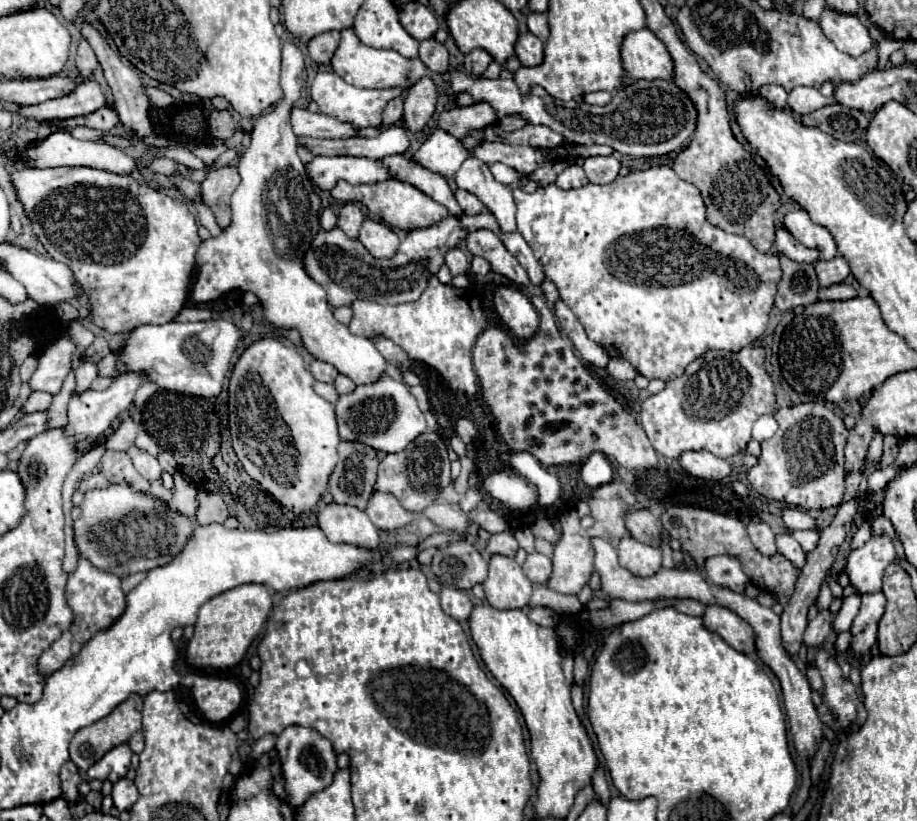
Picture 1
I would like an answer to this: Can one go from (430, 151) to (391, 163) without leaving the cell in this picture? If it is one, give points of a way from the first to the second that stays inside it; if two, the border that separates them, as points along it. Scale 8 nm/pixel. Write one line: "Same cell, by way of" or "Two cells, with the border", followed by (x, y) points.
Two cells, with the border (412, 158), (415, 162), (419, 162), (425, 168), (441, 174), (441, 176), (450, 181)

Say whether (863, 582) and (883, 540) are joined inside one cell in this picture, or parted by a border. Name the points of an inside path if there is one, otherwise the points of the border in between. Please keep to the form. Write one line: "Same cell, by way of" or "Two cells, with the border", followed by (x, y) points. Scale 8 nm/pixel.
Same cell, by way of (860, 584), (867, 548)

